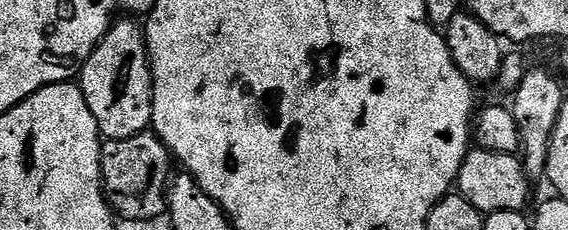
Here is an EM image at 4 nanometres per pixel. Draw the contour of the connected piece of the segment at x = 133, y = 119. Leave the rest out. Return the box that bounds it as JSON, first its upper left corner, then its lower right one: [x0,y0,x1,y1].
[79,19,153,140]

